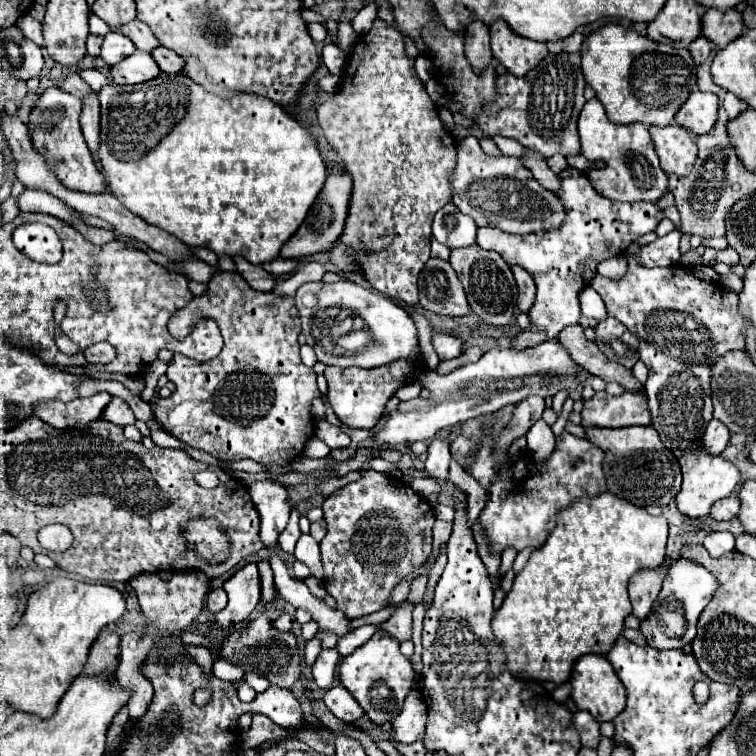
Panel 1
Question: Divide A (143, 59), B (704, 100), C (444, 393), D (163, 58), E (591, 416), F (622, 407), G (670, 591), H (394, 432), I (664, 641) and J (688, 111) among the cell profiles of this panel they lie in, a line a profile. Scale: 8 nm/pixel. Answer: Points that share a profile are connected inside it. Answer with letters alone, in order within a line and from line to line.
A
B J
C H
D
E F
G I

